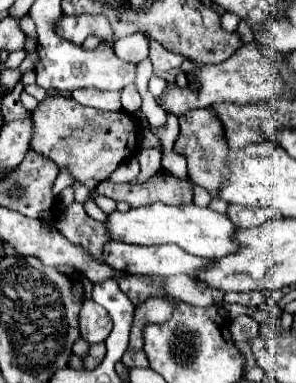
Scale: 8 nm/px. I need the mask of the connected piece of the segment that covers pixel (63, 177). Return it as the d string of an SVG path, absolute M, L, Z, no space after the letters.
M64 169L63 171L59 172L59 175L57 176L53 187L52 187L52 195L54 197L57 197L59 193L65 189L66 187L71 186L74 183L75 179L74 177L71 177L71 174L69 171Z

